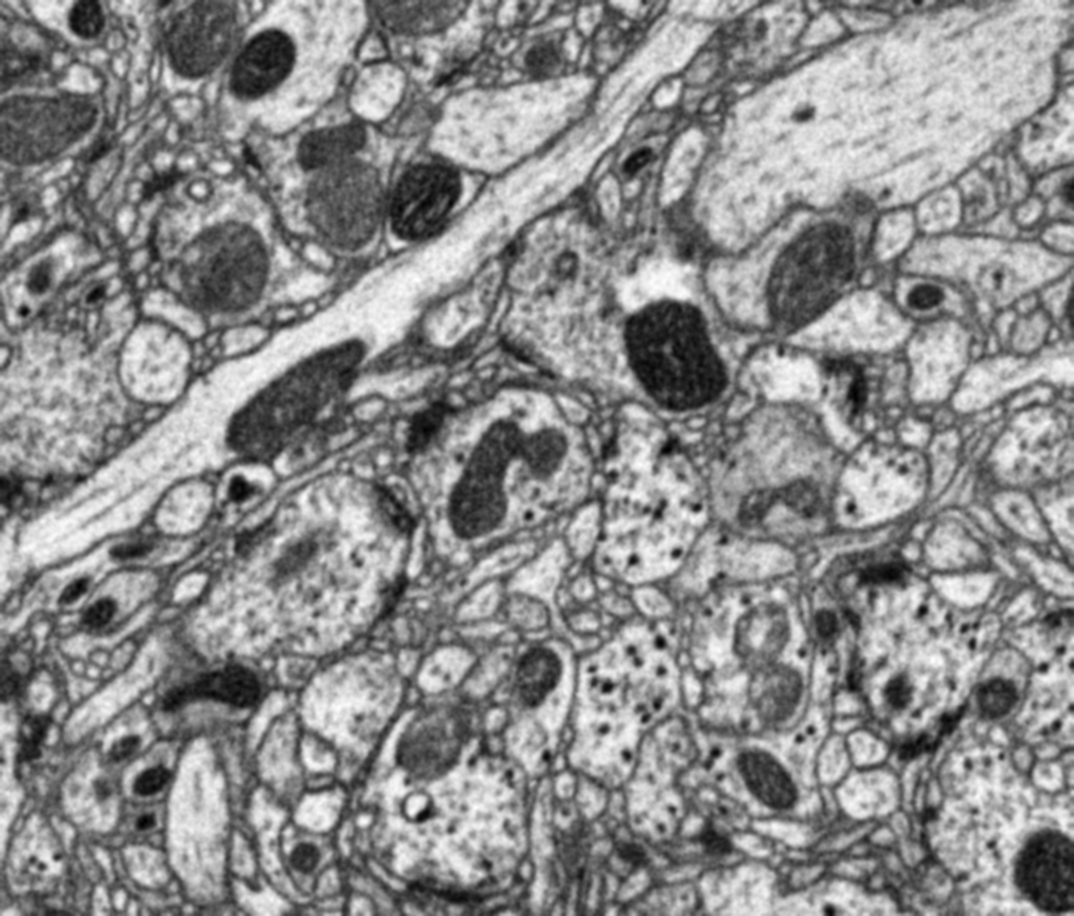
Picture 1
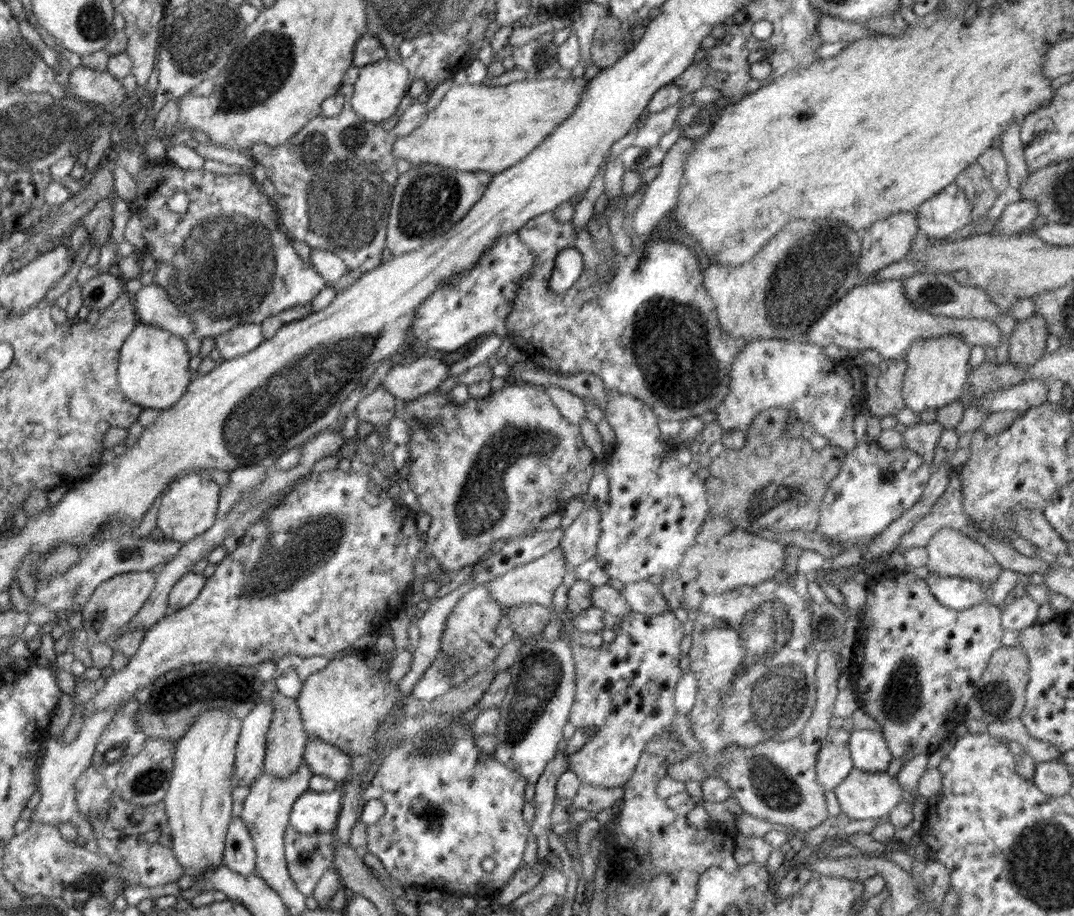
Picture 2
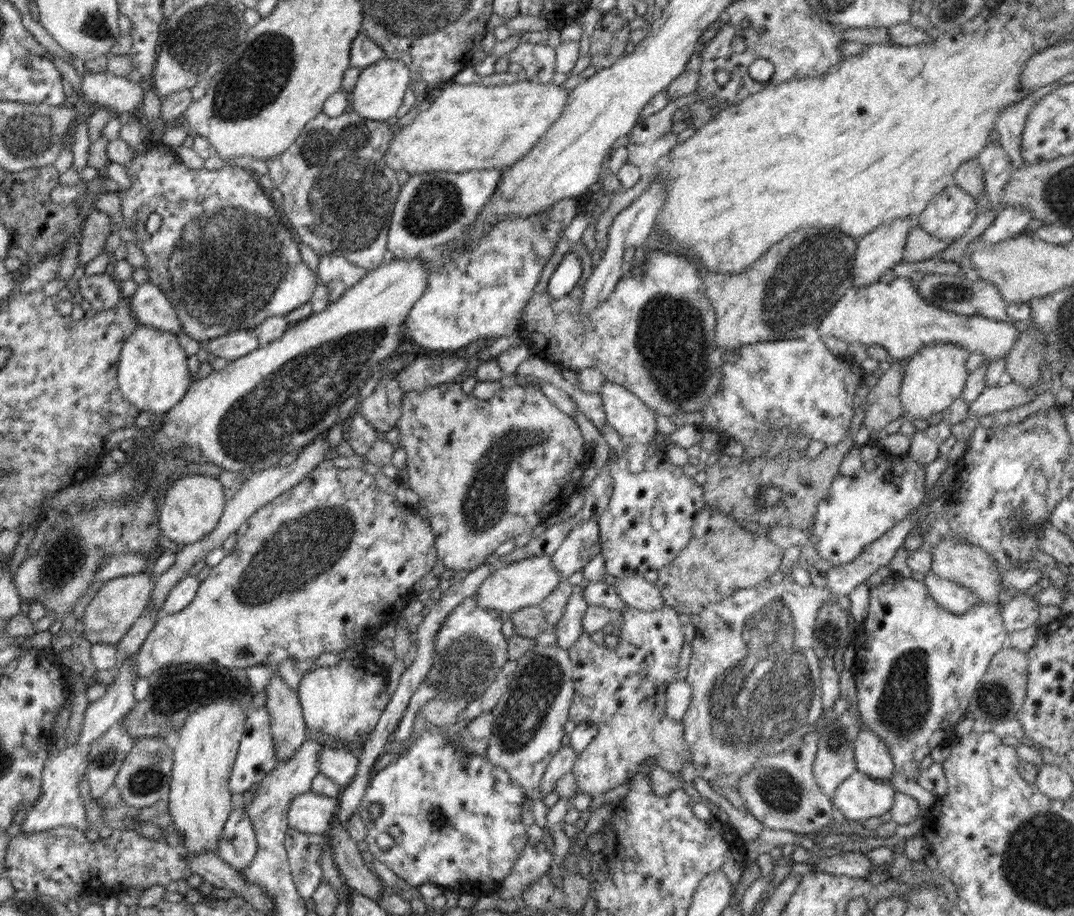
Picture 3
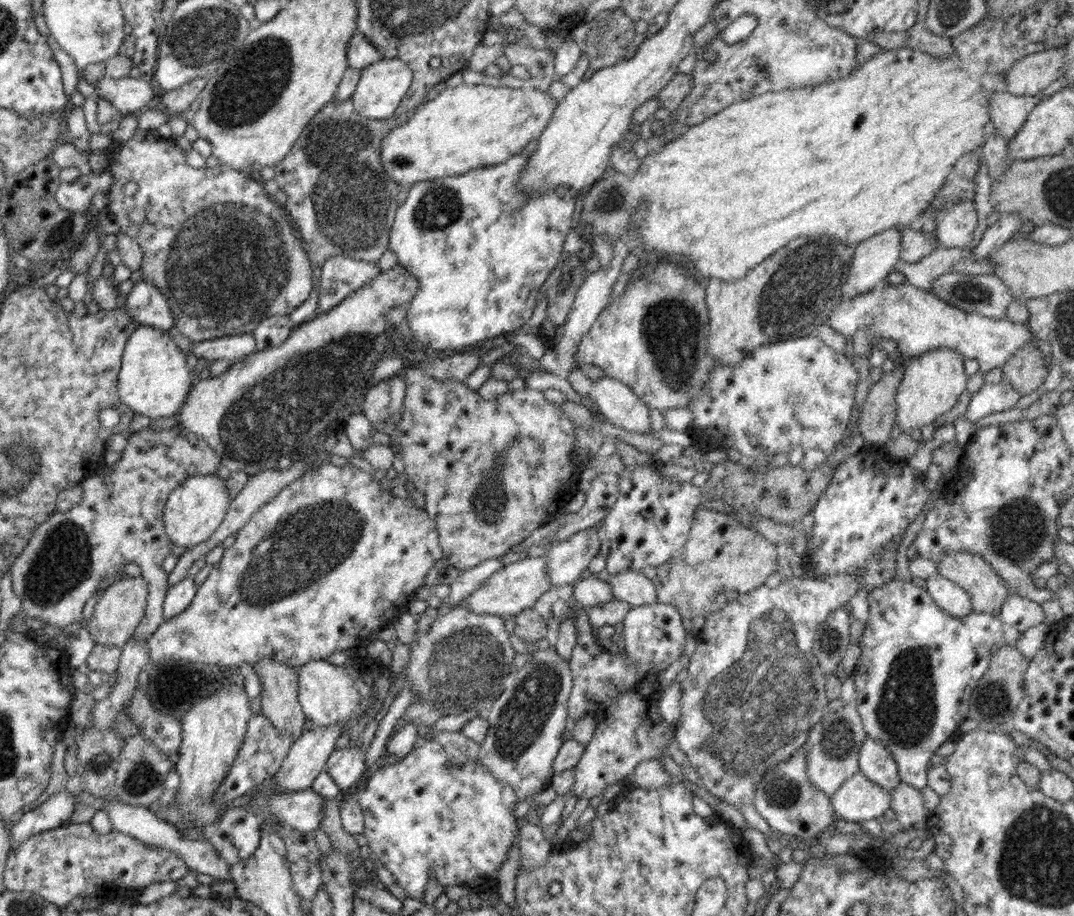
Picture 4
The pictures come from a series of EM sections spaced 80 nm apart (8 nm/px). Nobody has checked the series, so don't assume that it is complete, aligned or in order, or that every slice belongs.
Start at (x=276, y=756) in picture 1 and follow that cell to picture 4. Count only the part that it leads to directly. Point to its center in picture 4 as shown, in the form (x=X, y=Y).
(x=279, y=696)

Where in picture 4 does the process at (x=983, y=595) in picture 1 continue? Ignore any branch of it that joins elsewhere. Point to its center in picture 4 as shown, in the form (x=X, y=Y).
(x=954, y=600)

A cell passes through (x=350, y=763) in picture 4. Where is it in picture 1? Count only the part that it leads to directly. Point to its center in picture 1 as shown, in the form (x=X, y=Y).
(x=316, y=758)

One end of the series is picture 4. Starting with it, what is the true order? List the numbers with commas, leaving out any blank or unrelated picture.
4, 3, 2, 1

